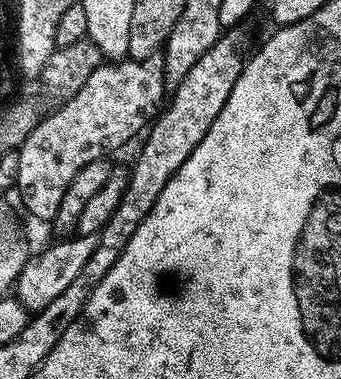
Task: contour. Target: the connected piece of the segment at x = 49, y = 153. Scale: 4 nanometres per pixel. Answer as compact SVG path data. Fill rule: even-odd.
M124 57L118 61L104 62L97 68L93 77L77 89L77 93L69 100L60 102L59 108L52 115L44 114L39 120L37 129L23 146L19 148L19 182L17 192L23 207L35 219L54 220L57 209L61 205L61 197L65 197L65 189L69 189L69 181L89 165L89 161L110 156L110 151L123 147L139 130L142 132L159 114L165 103L165 76L162 58L132 59Z

